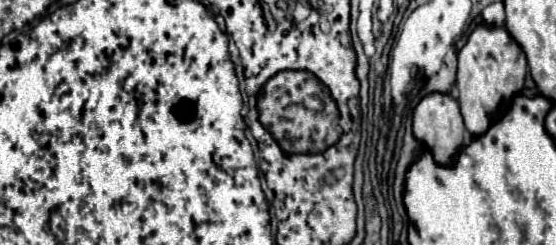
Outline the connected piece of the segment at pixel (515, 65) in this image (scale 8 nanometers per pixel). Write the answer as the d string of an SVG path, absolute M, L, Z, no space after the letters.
M479 24L467 44L459 52L457 62L457 88L459 88L459 106L465 118L465 126L473 136L483 134L489 124L501 114L505 102L523 90L527 74L527 58L521 46L513 40L505 26Z

